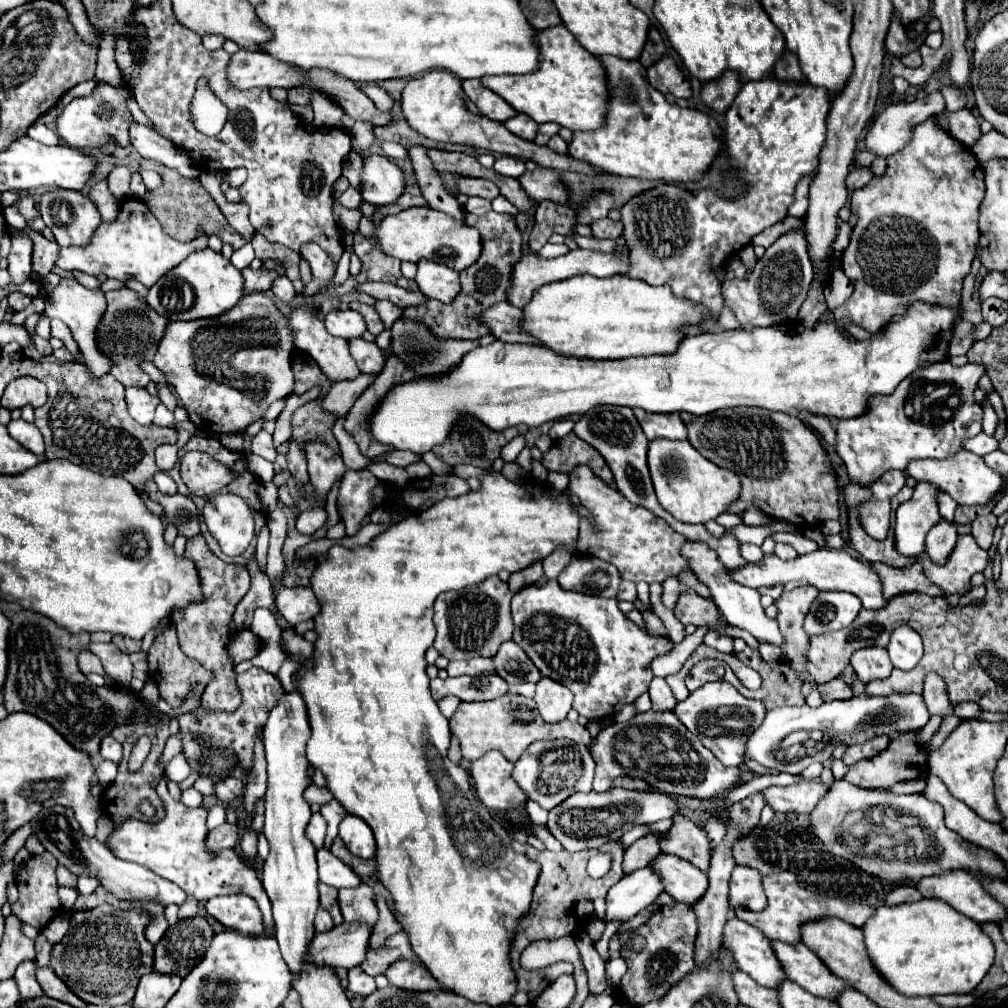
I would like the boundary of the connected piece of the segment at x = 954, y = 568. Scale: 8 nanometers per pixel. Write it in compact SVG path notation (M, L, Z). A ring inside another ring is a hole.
M961 535L945 567L929 563L927 555L921 555L919 561L929 579L933 579L933 583L937 583L947 595L965 595L971 591L971 577L975 573L983 573L989 565L989 553L981 549L971 535Z

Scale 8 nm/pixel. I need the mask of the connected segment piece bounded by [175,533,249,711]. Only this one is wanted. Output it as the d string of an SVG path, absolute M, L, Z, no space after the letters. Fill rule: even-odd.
M201 533L187 541L185 557L193 559L197 565L205 601L199 605L193 603L183 613L175 615L175 629L179 635L179 645L187 657L197 659L213 675L213 679L207 683L205 693L201 697L203 711L237 711L237 707L241 705L241 693L235 683L235 663L229 657L227 645L231 641L229 625L231 625L235 607L249 591L249 571L241 565L229 565L229 563L223 563L219 557L215 557L209 551Z

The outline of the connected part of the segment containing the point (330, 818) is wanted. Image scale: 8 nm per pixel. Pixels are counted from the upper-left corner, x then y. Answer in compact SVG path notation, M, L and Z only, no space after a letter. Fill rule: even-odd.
M329 801L325 805L321 805L321 815L327 821L327 837L325 837L325 847L329 849L337 837L337 827L339 823L345 819L347 811L337 803L337 801Z

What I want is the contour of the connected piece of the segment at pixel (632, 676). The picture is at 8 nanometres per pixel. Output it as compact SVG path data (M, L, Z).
M555 579L543 581L543 585L535 583L529 585L529 589L521 589L517 595L513 595L511 611L515 625L513 641L521 645L521 649L537 665L541 675L551 677L573 691L573 709L577 709L579 715L587 717L589 721L601 721L605 717L617 715L623 705L635 703L635 699L649 689L649 683L653 679L653 671L649 669L651 661L675 647L671 639L647 635L633 621L629 621L619 611L617 599L601 599L597 595L589 597L577 595L575 591L561 591Z

